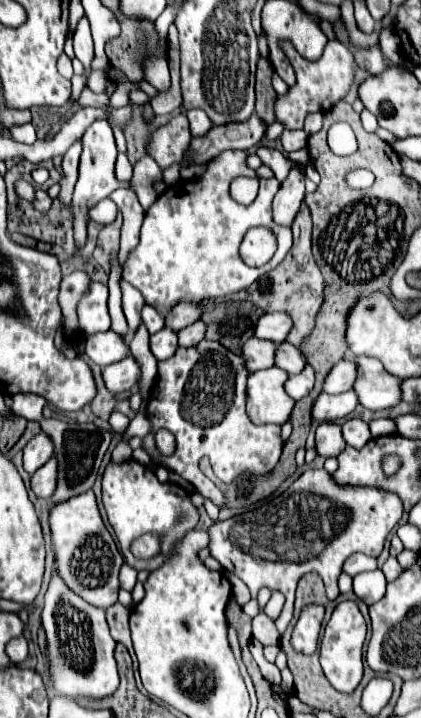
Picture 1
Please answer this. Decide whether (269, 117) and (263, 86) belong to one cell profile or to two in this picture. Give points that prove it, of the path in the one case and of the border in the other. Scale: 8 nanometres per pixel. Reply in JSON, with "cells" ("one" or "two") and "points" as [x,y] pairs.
{"cells":"one","points":[[269,102]]}

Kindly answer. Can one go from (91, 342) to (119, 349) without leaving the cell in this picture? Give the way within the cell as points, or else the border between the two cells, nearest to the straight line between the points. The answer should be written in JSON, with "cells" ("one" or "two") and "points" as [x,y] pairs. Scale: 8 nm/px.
{"cells":"one","points":[[105,342]]}

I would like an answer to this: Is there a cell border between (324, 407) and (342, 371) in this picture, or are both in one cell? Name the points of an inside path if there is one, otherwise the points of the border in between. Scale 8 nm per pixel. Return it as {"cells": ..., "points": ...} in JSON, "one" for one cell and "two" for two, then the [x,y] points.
{"cells":"two","points":[[323,392],[332,395],[337,395],[354,388]]}

